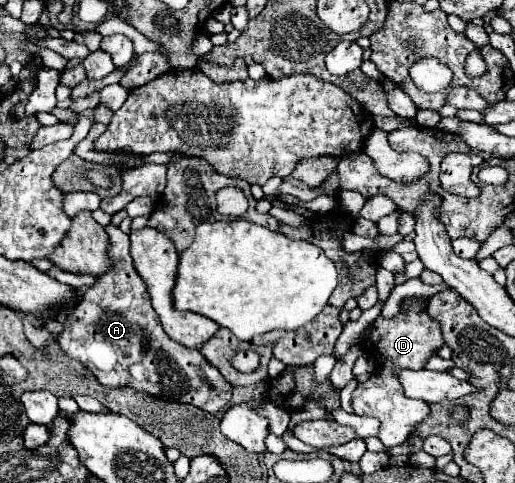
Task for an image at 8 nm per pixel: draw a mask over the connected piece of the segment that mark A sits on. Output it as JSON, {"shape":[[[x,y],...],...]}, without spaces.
{"shape":[[[107,224],[105,232],[109,234],[107,256],[111,268],[97,276],[97,282],[67,314],[63,332],[57,334],[61,350],[71,360],[83,362],[103,386],[129,386],[159,400],[193,404],[211,414],[225,410],[231,400],[231,384],[227,384],[221,372],[211,366],[199,350],[179,346],[165,334],[151,306],[147,286],[129,256],[129,236],[113,224]]]}

